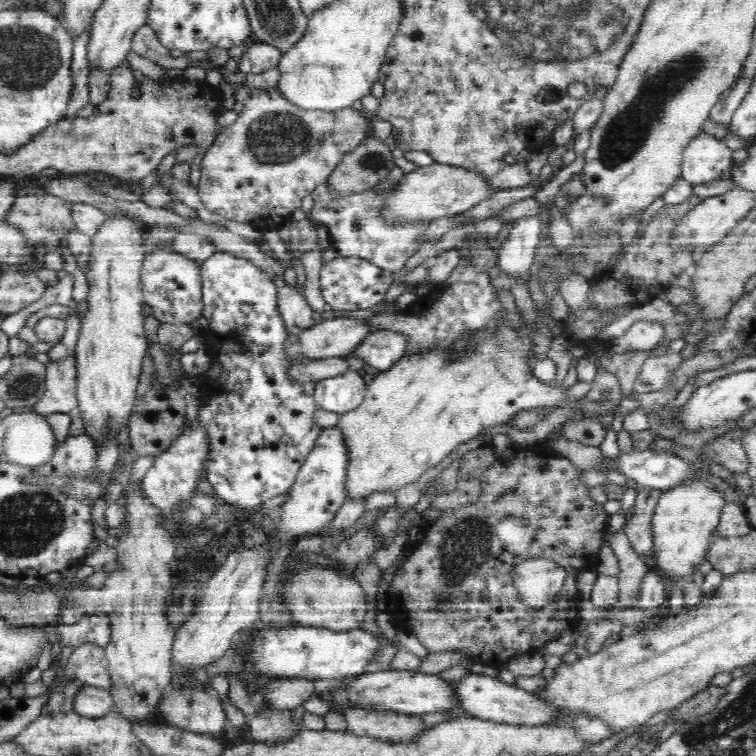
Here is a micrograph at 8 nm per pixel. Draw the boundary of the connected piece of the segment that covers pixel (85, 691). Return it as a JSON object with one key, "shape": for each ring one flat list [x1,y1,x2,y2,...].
{"shape":[[85,685,76,695,74,711,86,718,100,718,113,711,113,700,109,690]]}

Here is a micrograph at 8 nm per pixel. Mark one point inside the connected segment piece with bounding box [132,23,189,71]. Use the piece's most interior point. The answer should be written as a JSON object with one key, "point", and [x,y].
{"point":[146,44]}

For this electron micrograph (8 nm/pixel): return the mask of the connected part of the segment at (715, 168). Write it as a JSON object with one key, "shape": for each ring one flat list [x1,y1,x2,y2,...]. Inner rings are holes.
{"shape":[[704,132,684,149,680,176,693,186,702,186,726,177,733,165,727,144]]}

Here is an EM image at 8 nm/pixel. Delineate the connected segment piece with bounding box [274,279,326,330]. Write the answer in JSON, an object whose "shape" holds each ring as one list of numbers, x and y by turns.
{"shape":[[274,279,276,285,276,313,284,329,308,329,326,320,320,310,313,308,304,295,296,292,295,287,284,285,284,280]]}

